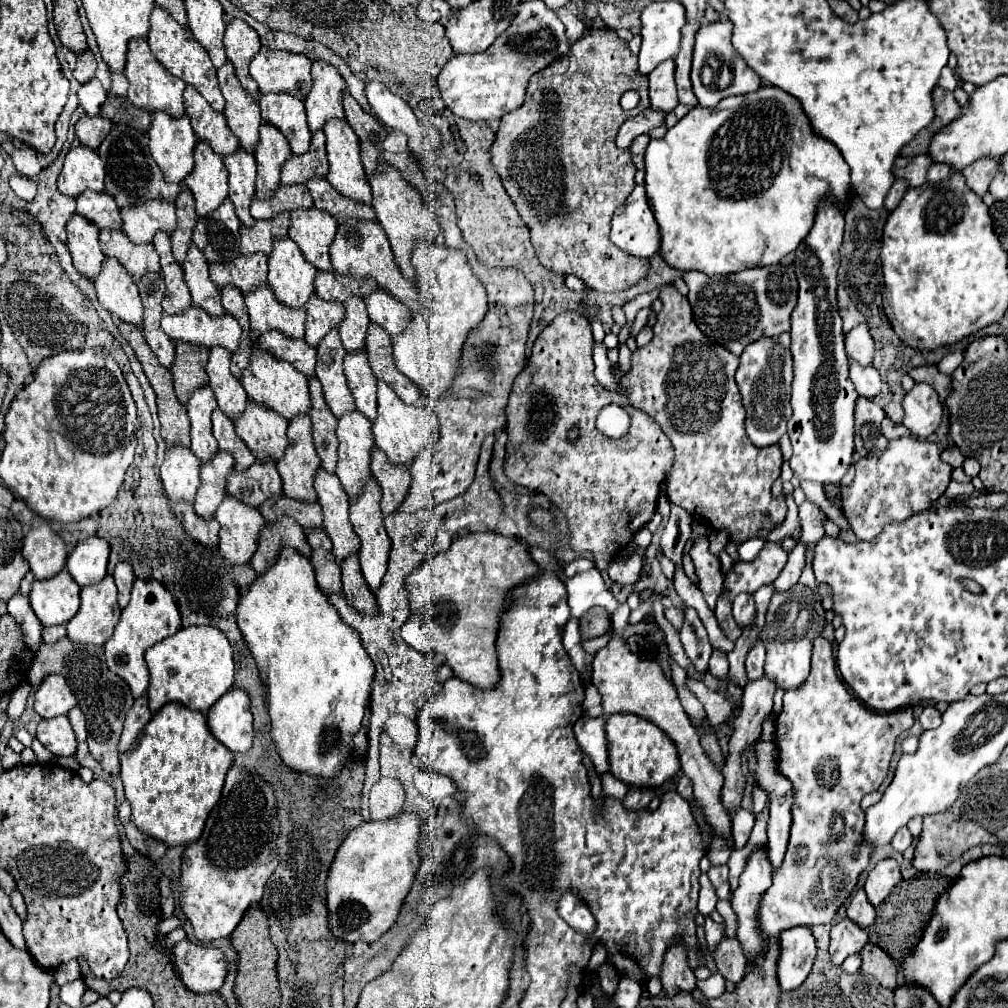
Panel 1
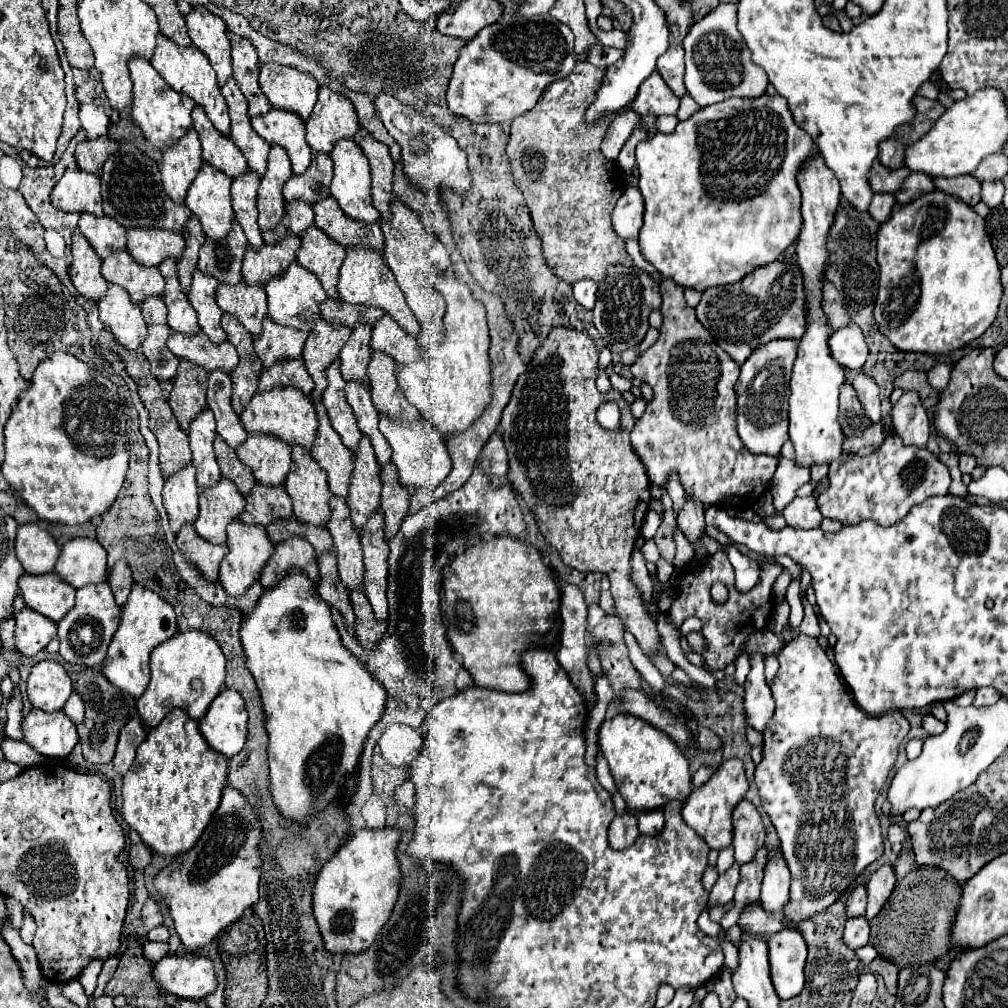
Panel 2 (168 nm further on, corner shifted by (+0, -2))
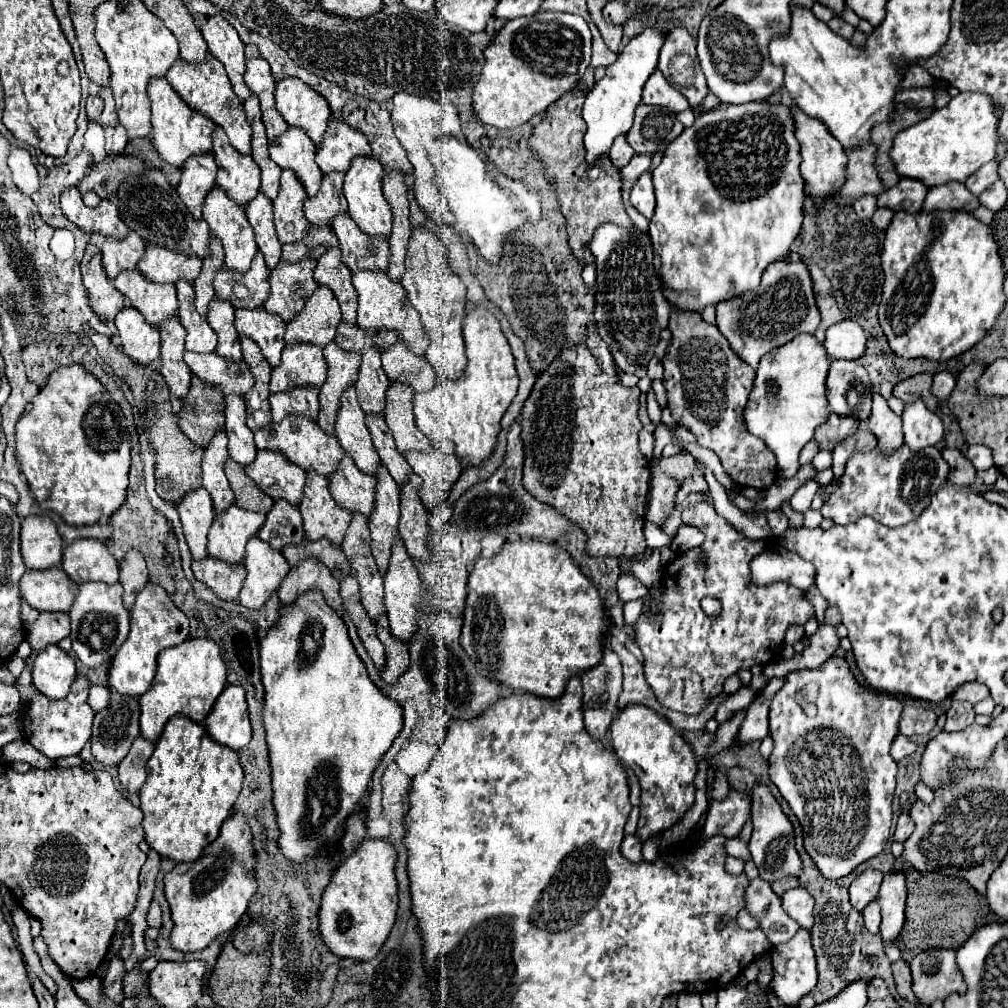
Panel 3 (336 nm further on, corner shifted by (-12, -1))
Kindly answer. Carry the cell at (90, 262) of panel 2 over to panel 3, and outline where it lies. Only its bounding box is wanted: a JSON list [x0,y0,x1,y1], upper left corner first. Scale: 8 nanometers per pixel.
[81,244,125,322]

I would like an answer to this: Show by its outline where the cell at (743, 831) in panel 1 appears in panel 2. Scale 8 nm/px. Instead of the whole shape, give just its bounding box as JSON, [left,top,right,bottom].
[733,799,763,865]

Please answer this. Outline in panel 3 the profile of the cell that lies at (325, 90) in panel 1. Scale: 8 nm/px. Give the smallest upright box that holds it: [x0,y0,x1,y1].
[317,120,371,174]

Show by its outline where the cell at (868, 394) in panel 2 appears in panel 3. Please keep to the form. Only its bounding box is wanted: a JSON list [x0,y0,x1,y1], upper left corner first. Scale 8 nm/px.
[867,394,903,456]

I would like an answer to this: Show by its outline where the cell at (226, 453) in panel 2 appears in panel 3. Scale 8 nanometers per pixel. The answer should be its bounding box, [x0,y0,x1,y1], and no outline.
[225,458,273,514]

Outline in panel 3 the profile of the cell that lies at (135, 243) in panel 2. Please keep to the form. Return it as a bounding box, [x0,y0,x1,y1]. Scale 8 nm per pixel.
[137,246,201,284]

